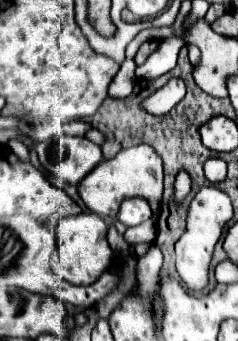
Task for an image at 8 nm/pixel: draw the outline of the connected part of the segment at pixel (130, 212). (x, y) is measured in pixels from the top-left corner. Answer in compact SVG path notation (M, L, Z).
M128 198L120 206L118 220L126 226L138 226L138 224L146 222L150 216L152 216L152 210L150 210L150 204L146 198Z

